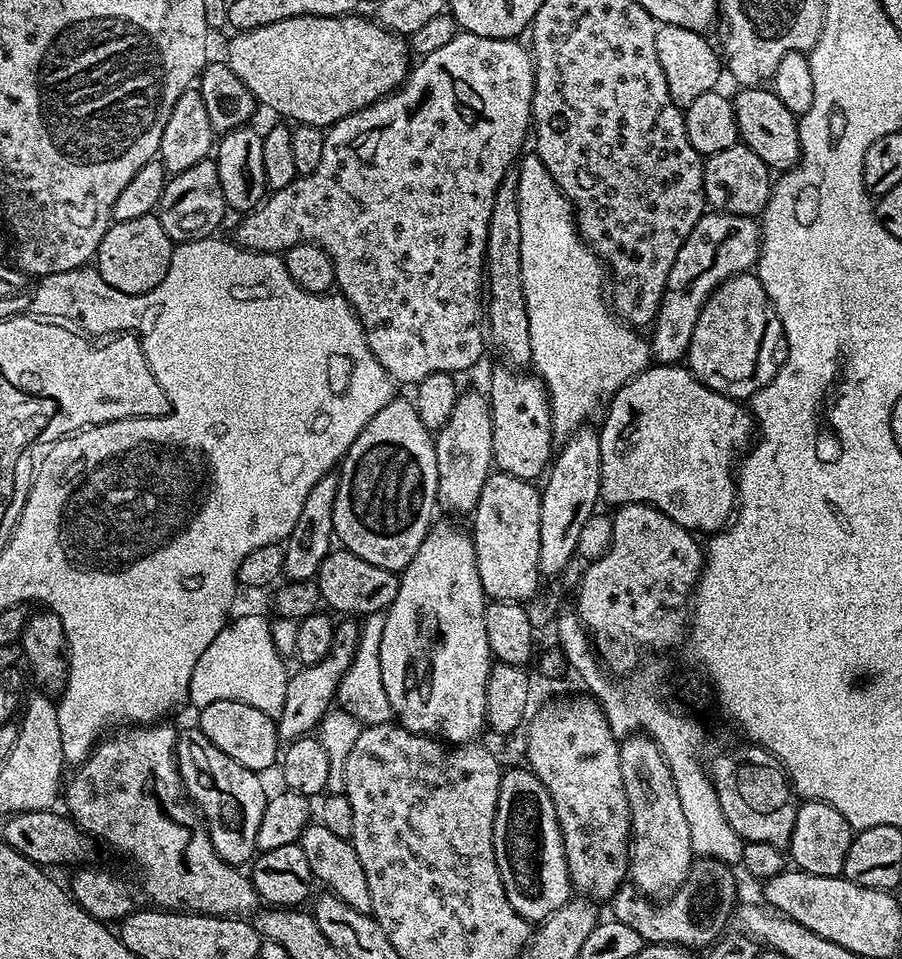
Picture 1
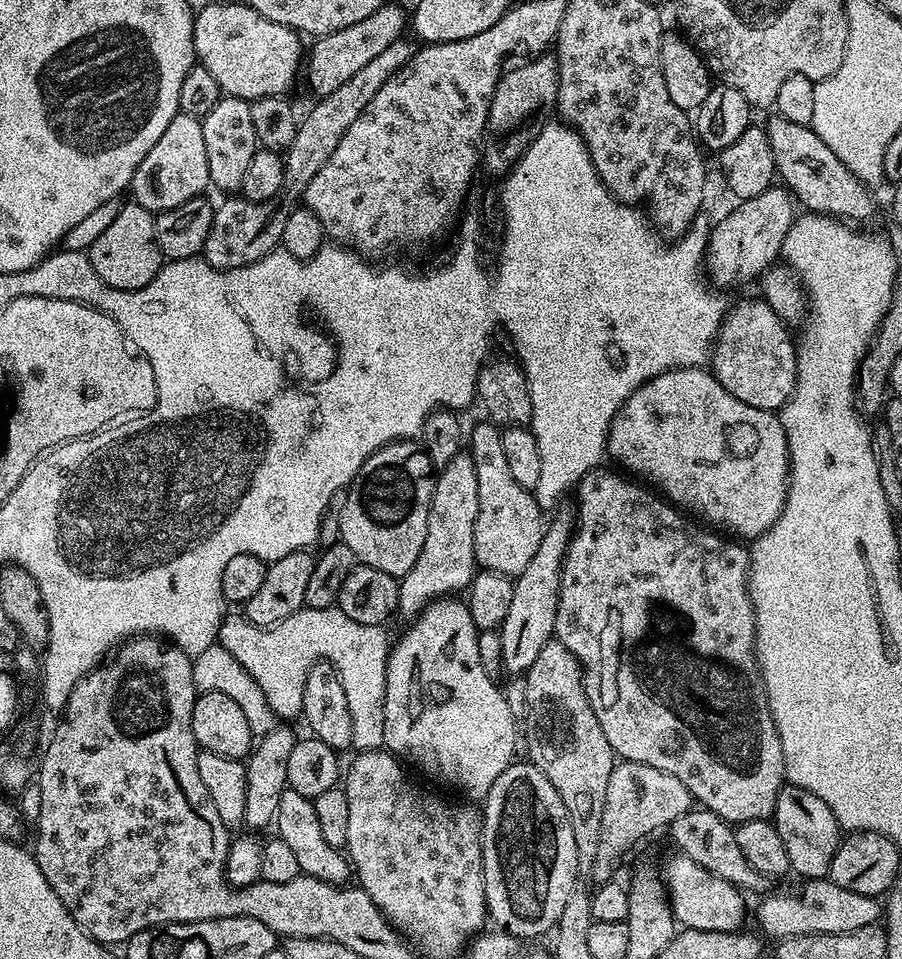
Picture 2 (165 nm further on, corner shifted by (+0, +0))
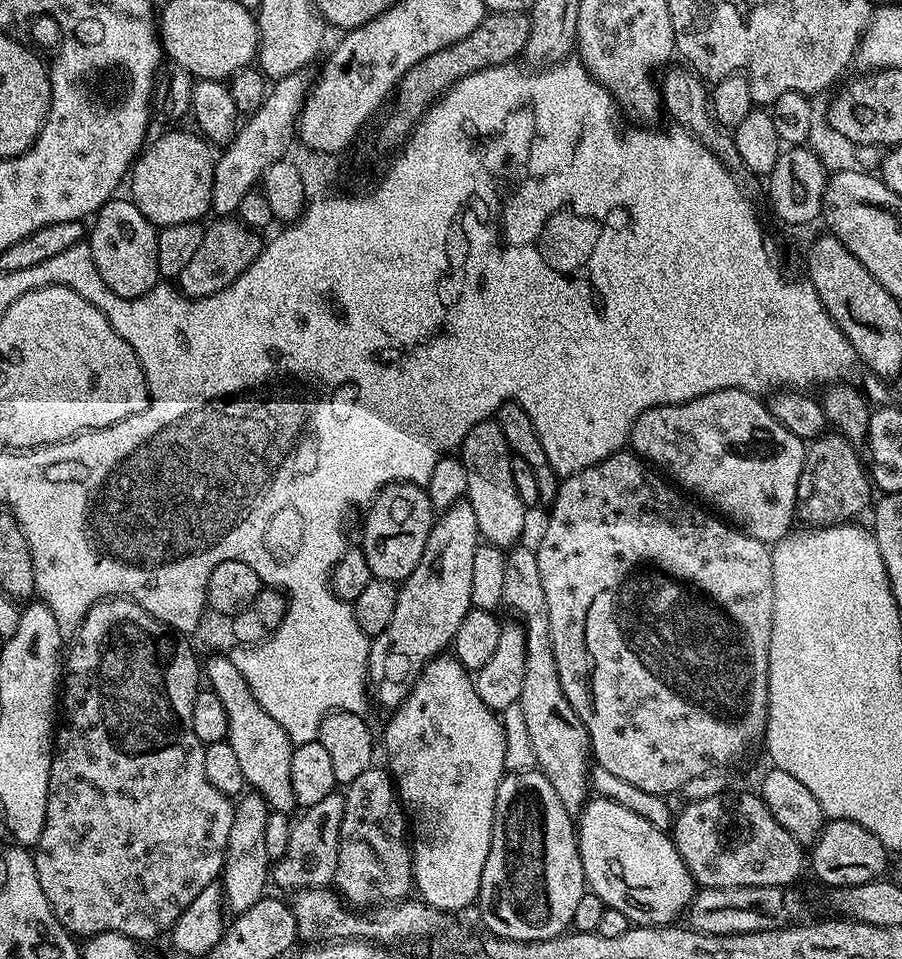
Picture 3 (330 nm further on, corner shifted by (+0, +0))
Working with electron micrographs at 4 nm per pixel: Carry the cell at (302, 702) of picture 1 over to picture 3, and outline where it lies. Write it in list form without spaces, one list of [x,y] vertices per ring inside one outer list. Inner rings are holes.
[[[255,790],[241,795],[235,801],[222,869],[224,902],[229,913],[239,914],[250,910],[254,902],[264,899],[266,895],[264,887],[270,884],[270,861],[266,854],[266,818],[269,811],[268,804]]]

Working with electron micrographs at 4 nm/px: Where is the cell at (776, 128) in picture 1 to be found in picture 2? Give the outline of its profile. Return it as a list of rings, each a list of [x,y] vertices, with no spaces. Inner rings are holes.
[[[773,115],[771,119],[772,121],[766,124],[766,131],[770,138],[770,150],[774,150],[774,162],[779,179],[784,179],[782,181],[783,187],[799,203],[801,200],[808,207],[805,209],[809,213],[835,216],[845,222],[870,219],[872,216],[872,196],[868,193],[871,192],[869,185],[860,183],[852,171],[840,161],[838,154],[834,154],[834,150],[830,150],[830,146],[826,146],[826,142],[822,142],[822,138],[818,138],[815,130],[806,124],[786,122],[786,118],[781,116]]]

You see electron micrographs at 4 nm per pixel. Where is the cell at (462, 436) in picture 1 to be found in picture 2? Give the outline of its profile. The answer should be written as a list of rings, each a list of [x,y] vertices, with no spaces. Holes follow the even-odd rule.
[[[459,454],[448,463],[445,468],[439,469],[438,475],[435,477],[432,486],[432,505],[430,506],[430,514],[426,522],[426,542],[422,542],[422,550],[418,553],[418,562],[414,562],[414,566],[406,575],[399,577],[398,583],[400,585],[400,601],[396,607],[397,613],[402,617],[405,616],[405,621],[411,622],[419,616],[422,609],[428,604],[433,604],[435,600],[442,600],[451,597],[453,594],[460,594],[467,589],[472,582],[472,577],[478,571],[476,562],[476,555],[474,554],[474,522],[478,518],[478,474],[474,474],[474,462],[472,457],[467,454]]]

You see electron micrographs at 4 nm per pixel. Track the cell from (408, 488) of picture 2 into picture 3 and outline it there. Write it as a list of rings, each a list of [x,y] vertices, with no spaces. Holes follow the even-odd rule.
[[[390,484],[380,490],[367,512],[362,547],[373,577],[403,582],[414,566],[418,566],[418,558],[422,558],[422,550],[426,550],[426,538],[430,538],[434,523],[434,509],[427,491],[419,484]]]

